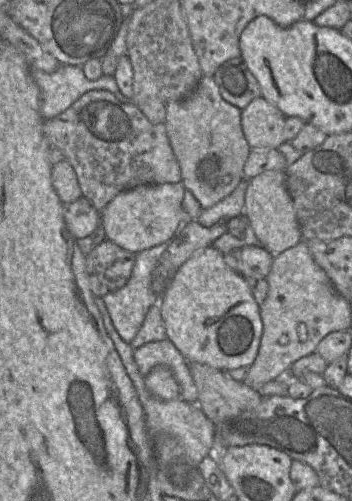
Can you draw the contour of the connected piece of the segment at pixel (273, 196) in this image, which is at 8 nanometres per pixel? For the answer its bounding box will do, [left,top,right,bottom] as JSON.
[244,170,302,255]

